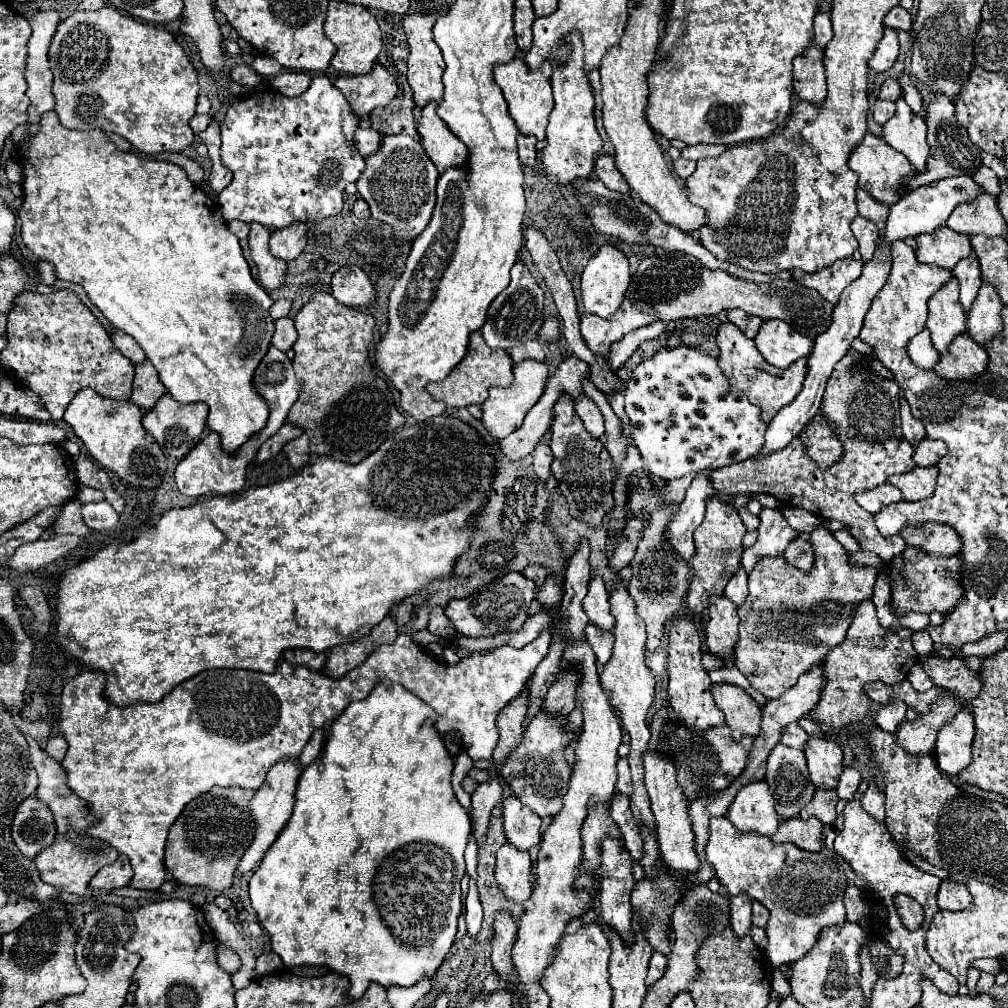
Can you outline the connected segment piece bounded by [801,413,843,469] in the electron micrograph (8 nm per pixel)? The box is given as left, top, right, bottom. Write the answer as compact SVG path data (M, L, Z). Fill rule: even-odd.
M819 413L801 431L801 439L807 447L809 457L815 459L815 463L819 463L819 467L823 467L823 469L833 465L839 459L839 455L843 453L839 439L835 437L835 433L829 429L827 421Z

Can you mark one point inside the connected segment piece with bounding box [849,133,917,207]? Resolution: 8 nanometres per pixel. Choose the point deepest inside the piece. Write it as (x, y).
(882, 171)

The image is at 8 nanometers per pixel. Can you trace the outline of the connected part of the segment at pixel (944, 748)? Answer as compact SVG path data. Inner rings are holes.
M967 709L959 711L955 719L951 719L951 723L943 725L935 745L935 759L943 773L947 773L949 777L957 777L971 765L973 735L973 717Z

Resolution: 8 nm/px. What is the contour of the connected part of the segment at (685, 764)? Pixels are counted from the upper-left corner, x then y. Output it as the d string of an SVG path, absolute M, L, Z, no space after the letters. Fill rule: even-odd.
M677 721L675 737L669 739L667 751L677 765L677 775L679 783L683 785L683 793L691 801L699 795L705 795L707 791L725 789L733 779L737 779L737 775L743 773L743 769L747 767L751 745L753 737L743 737L741 741L735 741L727 725L713 727L709 731L687 731Z

